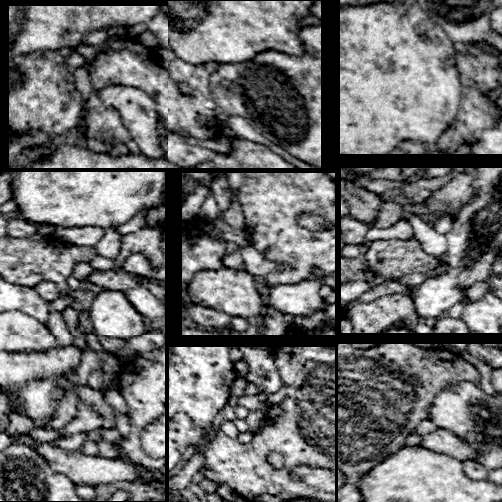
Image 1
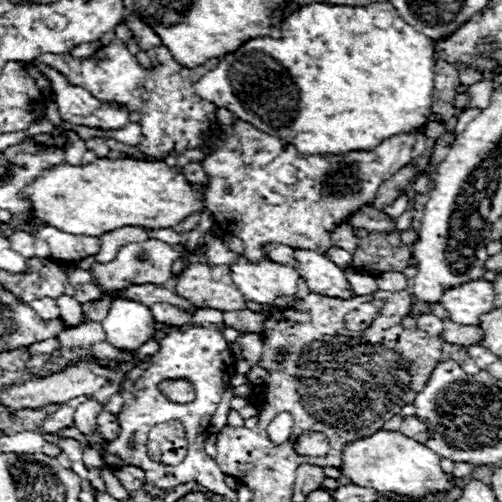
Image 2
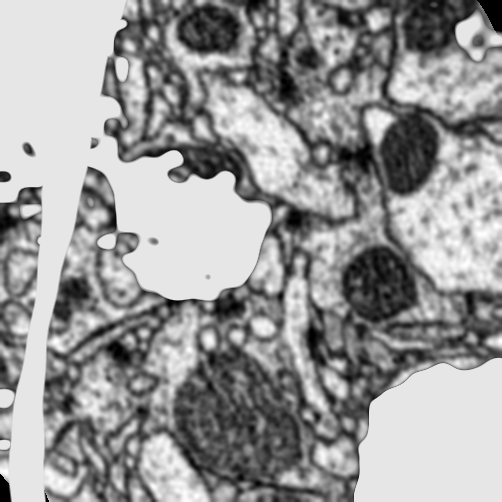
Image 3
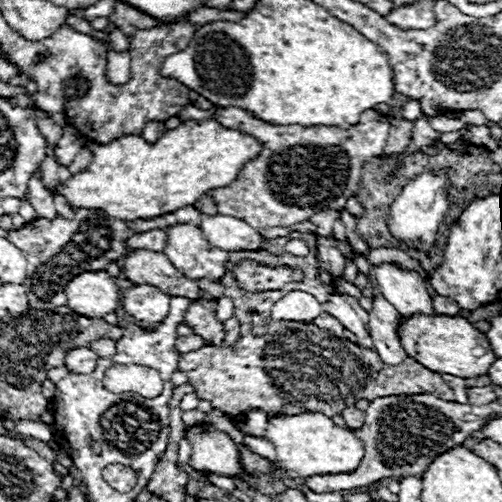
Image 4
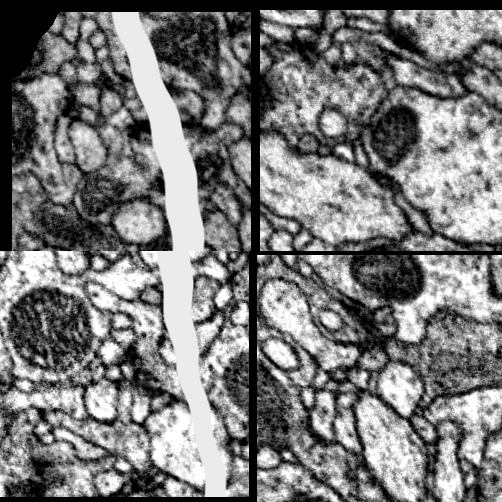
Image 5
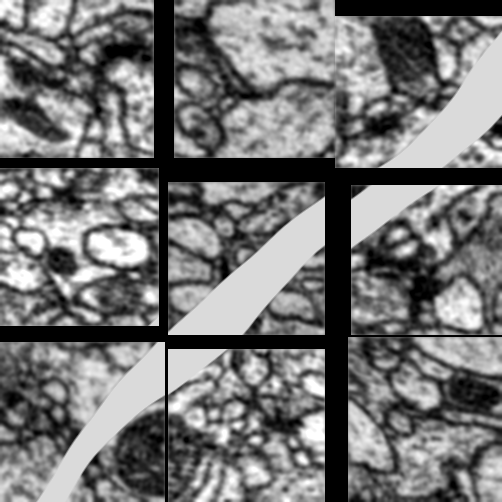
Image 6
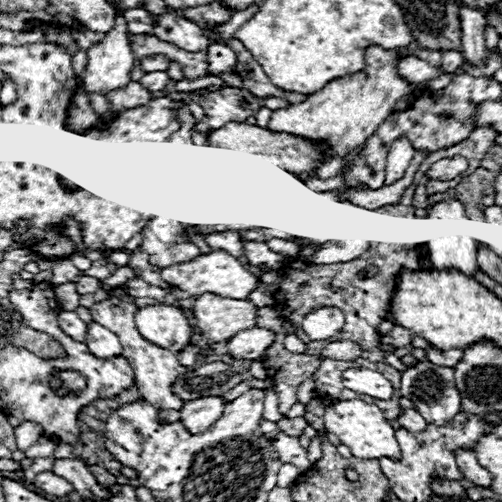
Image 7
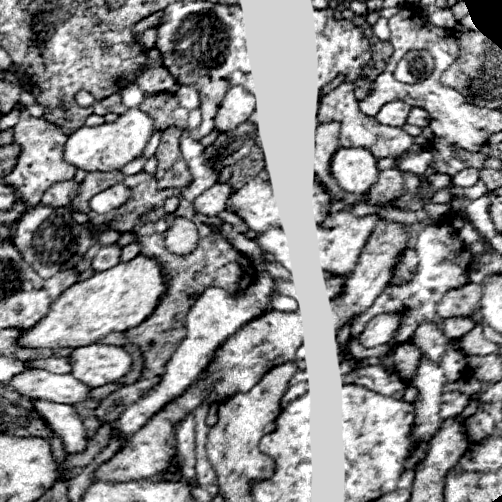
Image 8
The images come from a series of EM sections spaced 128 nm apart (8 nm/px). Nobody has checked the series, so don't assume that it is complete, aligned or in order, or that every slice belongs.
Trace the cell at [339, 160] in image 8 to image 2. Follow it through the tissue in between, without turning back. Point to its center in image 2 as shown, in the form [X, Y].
[129, 324]

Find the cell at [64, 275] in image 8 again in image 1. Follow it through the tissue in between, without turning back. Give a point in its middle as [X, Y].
[497, 359]

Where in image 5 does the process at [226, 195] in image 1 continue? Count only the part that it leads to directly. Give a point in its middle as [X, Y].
[308, 144]

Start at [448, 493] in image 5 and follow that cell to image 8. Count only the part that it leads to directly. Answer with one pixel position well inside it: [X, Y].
[39, 384]

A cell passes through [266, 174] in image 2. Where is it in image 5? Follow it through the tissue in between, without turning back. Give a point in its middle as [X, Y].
[418, 274]

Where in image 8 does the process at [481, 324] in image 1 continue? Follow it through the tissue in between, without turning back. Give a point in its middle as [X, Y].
[97, 364]

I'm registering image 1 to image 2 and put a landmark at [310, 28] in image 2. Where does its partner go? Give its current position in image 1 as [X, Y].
[315, 40]

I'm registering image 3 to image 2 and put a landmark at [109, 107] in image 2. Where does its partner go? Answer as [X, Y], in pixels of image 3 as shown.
[302, 59]

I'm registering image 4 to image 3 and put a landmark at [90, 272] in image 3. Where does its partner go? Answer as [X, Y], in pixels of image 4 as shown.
[118, 401]

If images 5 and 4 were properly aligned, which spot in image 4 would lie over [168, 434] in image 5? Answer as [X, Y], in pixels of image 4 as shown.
[283, 436]

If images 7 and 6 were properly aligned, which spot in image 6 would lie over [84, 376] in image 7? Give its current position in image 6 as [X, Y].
[8, 279]

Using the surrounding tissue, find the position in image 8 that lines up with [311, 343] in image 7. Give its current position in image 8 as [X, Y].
[172, 206]

